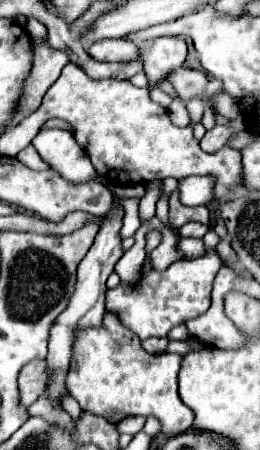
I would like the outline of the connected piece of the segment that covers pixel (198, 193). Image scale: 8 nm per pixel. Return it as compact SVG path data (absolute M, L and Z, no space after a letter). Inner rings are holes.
M186 177L180 181L180 201L184 205L204 205L214 199L214 177Z

